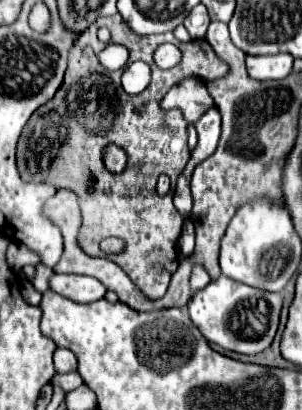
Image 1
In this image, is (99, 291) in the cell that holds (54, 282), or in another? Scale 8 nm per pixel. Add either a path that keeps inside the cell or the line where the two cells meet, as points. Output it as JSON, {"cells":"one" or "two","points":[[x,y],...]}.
{"cells":"one","points":[[72,281]]}

